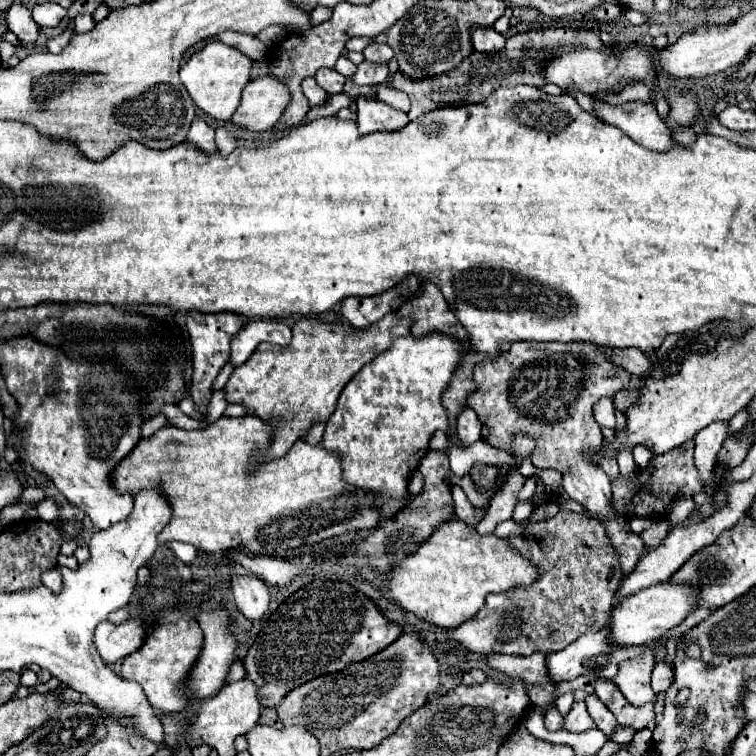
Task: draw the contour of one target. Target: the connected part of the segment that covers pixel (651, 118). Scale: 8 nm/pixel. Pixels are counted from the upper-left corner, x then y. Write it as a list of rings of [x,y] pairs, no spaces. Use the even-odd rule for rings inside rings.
[[[592,97],[592,103],[594,103],[594,115],[598,115],[610,125],[616,125],[618,129],[622,129],[628,137],[636,139],[646,149],[666,151],[670,147],[672,143],[670,129],[658,117],[654,105],[642,103],[642,101],[610,105],[596,97]]]

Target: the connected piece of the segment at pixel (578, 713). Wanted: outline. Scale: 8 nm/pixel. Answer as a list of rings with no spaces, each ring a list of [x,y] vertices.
[[[582,701],[580,703],[574,703],[572,709],[570,709],[570,713],[564,719],[564,729],[570,731],[570,733],[584,733],[584,731],[594,729],[594,727],[596,725],[594,725],[592,717],[588,715],[586,705]]]

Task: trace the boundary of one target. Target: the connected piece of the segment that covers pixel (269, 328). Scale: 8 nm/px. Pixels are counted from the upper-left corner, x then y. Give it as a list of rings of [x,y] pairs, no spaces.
[[[252,319],[244,329],[240,329],[232,337],[230,359],[232,367],[242,365],[255,351],[256,345],[262,341],[288,345],[292,339],[292,331],[284,319]]]

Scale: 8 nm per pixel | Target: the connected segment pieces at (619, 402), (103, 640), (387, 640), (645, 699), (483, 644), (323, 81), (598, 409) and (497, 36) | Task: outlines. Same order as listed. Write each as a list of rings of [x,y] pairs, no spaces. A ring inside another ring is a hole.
[[[630,389],[630,391],[618,391],[616,393],[616,399],[614,399],[614,405],[618,411],[628,411],[628,407],[632,403],[636,403],[636,395],[640,395],[640,389]]]
[[[140,617],[126,619],[120,625],[104,621],[96,627],[94,647],[104,663],[116,663],[140,647],[144,633],[146,629]]]
[[[314,579],[290,593],[268,617],[244,657],[244,667],[258,687],[260,703],[264,707],[276,707],[294,687],[318,675],[342,671],[350,663],[368,659],[396,641],[400,633],[402,625],[388,621],[378,605],[350,583]]]
[[[646,653],[642,659],[620,663],[620,671],[614,677],[618,689],[634,707],[642,707],[654,699],[654,691],[650,687],[650,673],[654,667],[652,659],[652,653]]]
[[[560,509],[554,517],[530,525],[520,535],[508,537],[516,549],[522,551],[524,557],[528,557],[532,563],[536,563],[542,573],[528,589],[516,589],[500,595],[488,595],[486,605],[480,609],[480,613],[462,623],[458,629],[450,633],[450,639],[464,645],[468,651],[474,653],[510,653],[510,655],[530,655],[536,651],[550,653],[560,651],[566,645],[570,645],[574,639],[578,639],[584,633],[598,631],[600,627],[608,625],[608,617],[614,605],[616,589],[622,581],[622,567],[620,567],[620,555],[612,547],[608,533],[604,531],[604,525],[596,519],[590,519],[582,513],[572,513]]]
[[[320,69],[320,71],[316,73],[316,81],[318,81],[318,85],[320,85],[328,95],[336,95],[336,93],[342,93],[342,87],[344,87],[346,77],[340,75],[340,73],[334,71],[334,69]]]
[[[600,399],[594,407],[594,419],[602,425],[602,427],[614,427],[616,425],[616,415],[614,415],[614,405],[612,399]]]
[[[472,25],[470,27],[470,39],[472,39],[472,47],[476,51],[484,51],[484,53],[498,51],[506,43],[506,37],[498,31],[494,31],[494,27],[476,27],[476,25]]]

